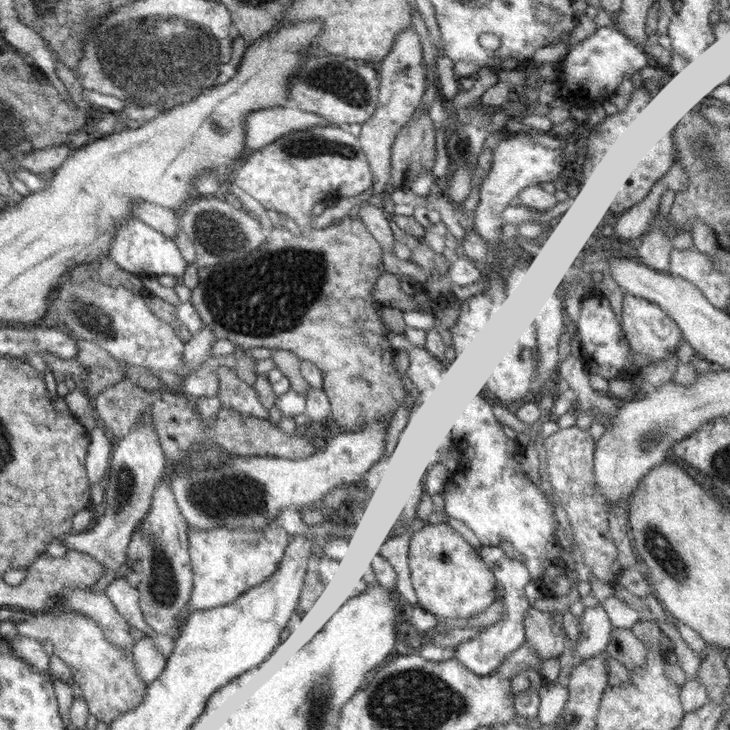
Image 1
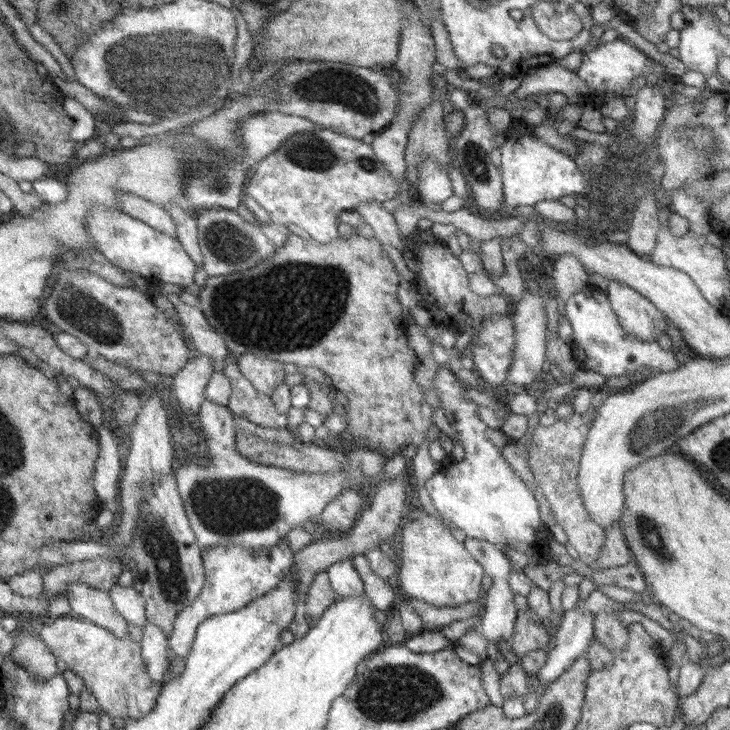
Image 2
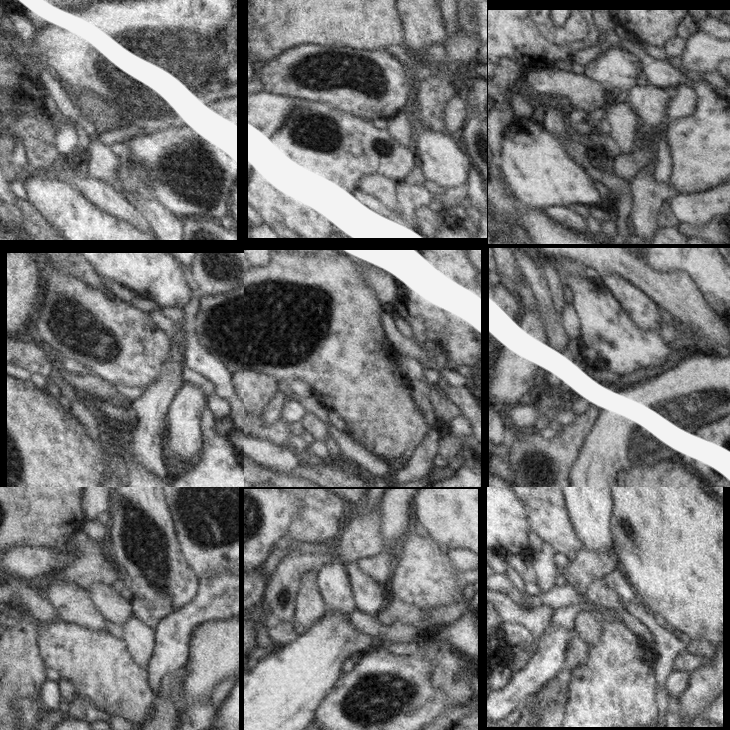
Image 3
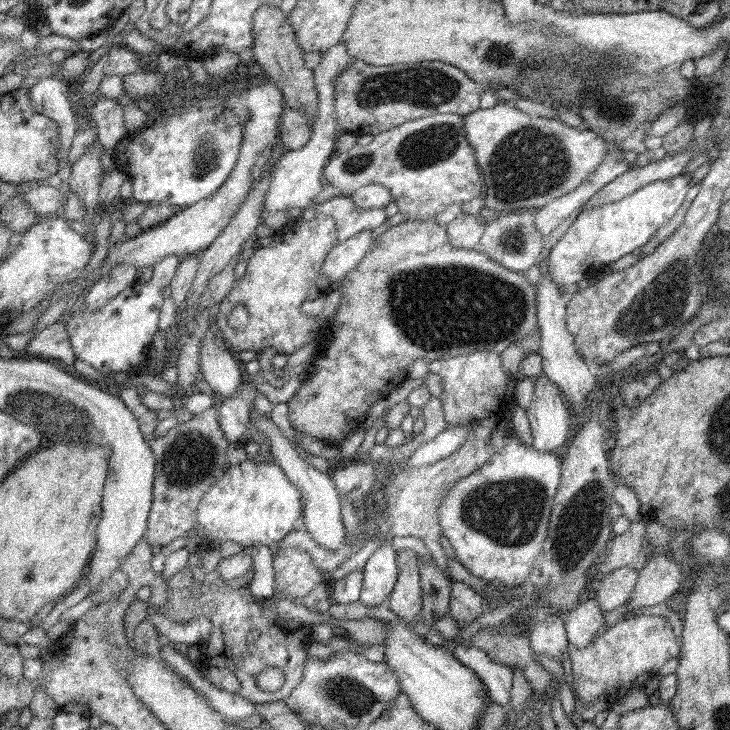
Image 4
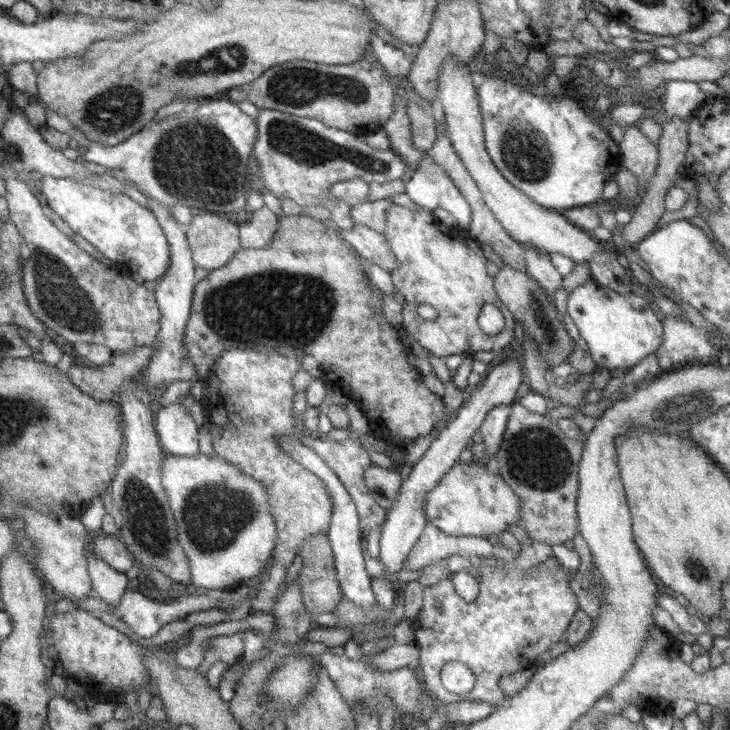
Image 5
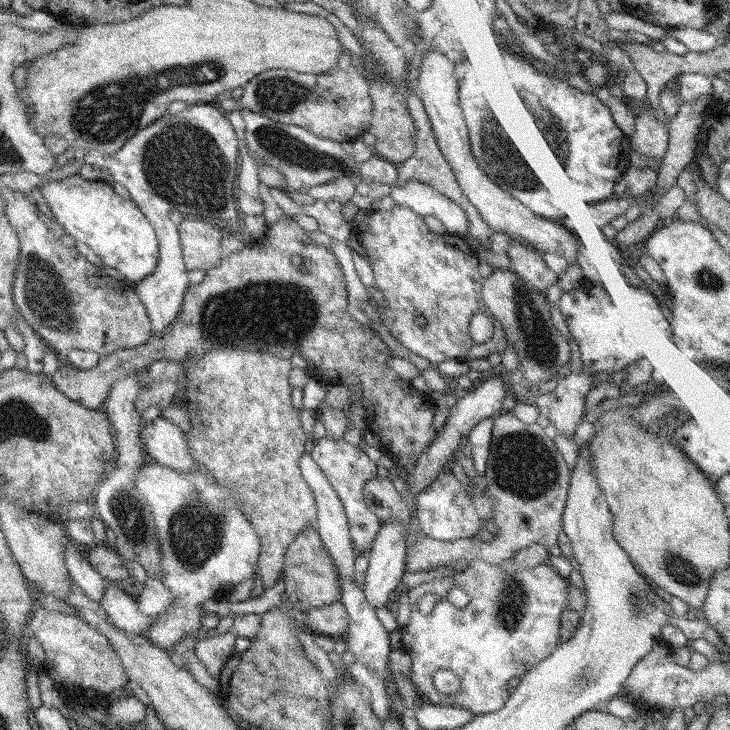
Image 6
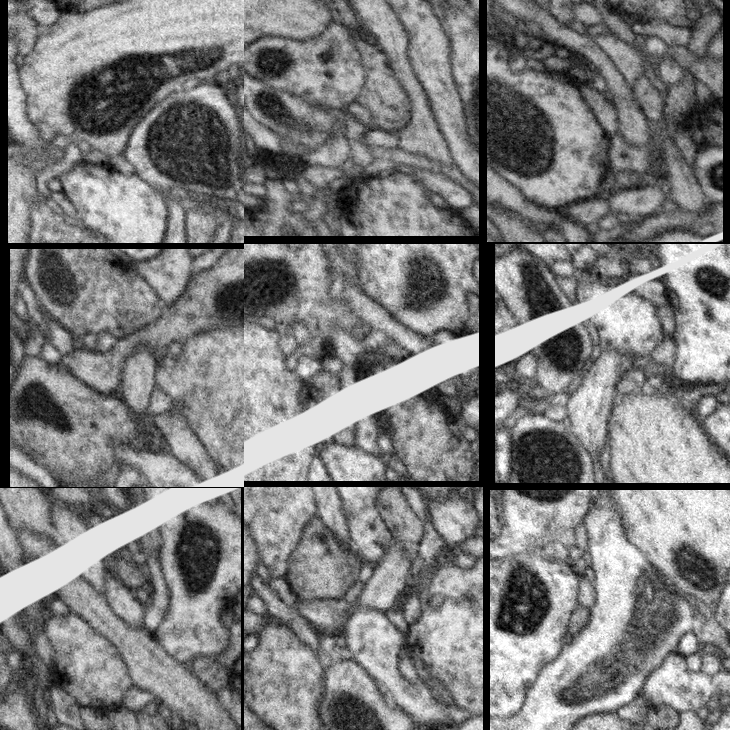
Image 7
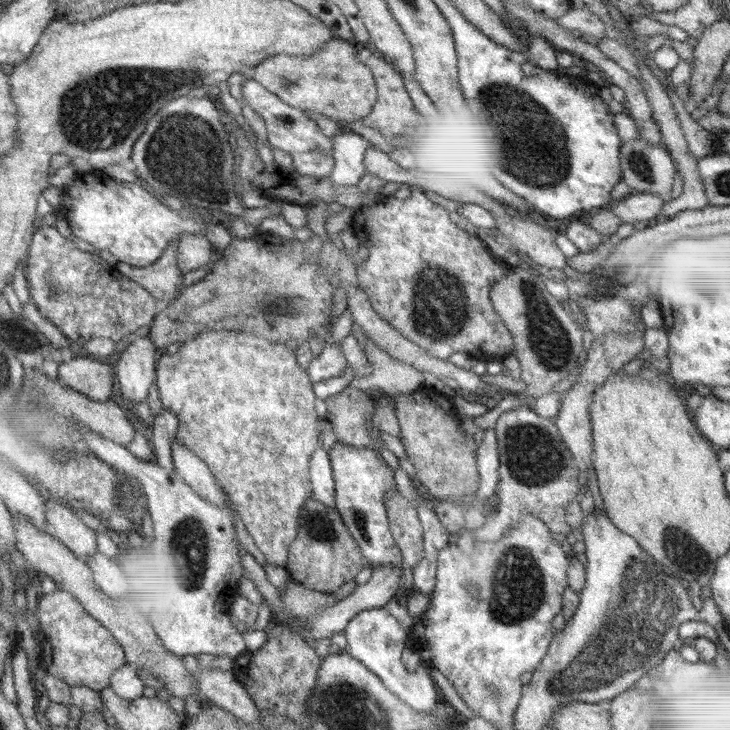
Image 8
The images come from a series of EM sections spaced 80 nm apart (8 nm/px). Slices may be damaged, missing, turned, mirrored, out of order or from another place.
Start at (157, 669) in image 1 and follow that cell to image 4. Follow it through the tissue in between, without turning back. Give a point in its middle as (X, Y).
(580, 624)

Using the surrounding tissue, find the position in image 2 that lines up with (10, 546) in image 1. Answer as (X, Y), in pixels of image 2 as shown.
(20, 554)

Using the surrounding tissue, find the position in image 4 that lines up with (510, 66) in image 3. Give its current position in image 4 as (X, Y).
(223, 62)

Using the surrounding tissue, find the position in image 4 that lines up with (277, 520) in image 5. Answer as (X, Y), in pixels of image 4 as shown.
(452, 520)

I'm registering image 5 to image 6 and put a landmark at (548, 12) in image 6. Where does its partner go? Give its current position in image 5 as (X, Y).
(537, 19)

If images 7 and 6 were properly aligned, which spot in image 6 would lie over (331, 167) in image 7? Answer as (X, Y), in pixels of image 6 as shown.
(336, 196)

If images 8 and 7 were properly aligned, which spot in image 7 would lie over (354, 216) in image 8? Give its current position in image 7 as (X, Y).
(338, 193)

